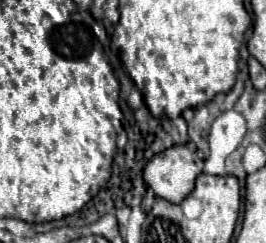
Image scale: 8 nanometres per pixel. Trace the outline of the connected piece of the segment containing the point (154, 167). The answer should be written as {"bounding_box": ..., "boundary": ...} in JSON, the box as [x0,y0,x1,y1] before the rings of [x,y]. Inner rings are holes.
{"bounding_box":[144,146,204,204],"boundary":[[[172,146],[146,164],[144,180],[156,196],[180,204],[194,190],[194,180],[202,168],[204,160],[188,146]]]}

